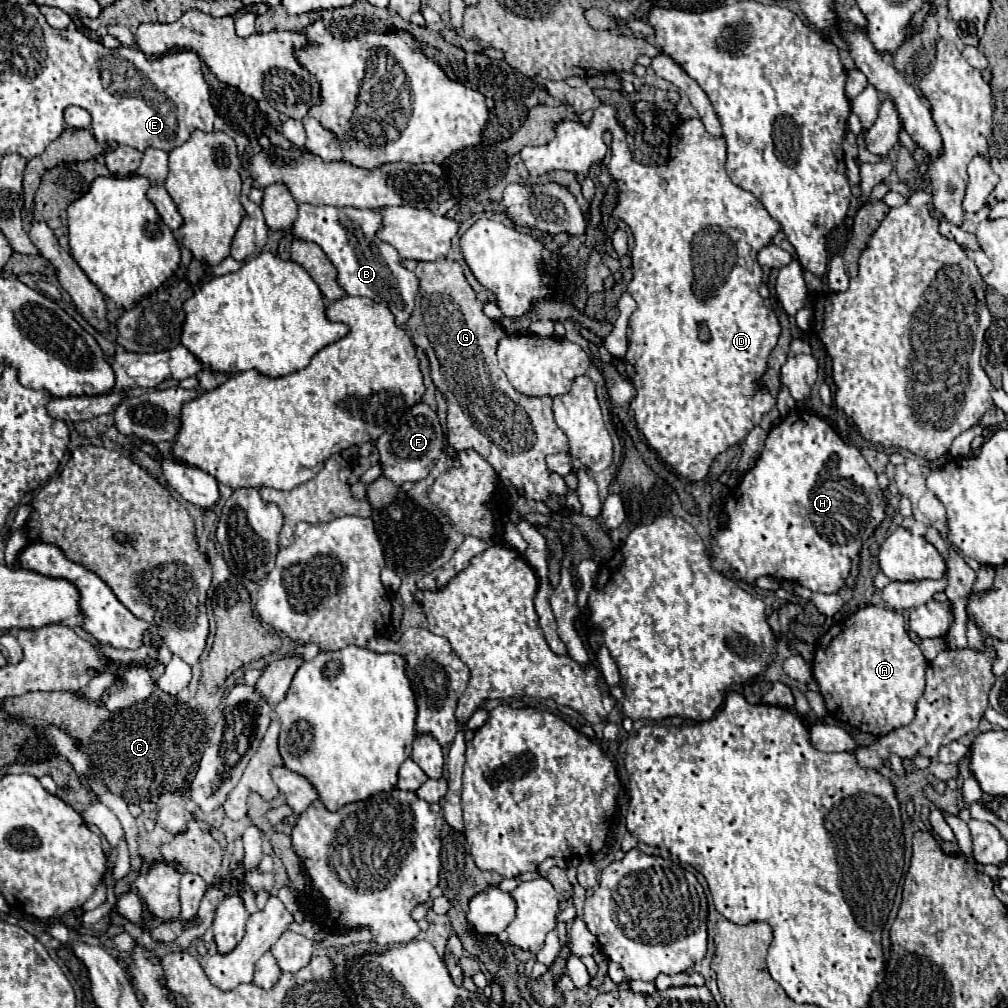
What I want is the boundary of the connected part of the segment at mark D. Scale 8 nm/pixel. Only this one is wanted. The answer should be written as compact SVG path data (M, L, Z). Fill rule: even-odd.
M600 105L588 125L576 121L560 123L556 137L548 145L524 147L520 157L532 177L566 169L574 171L578 181L582 181L588 175L590 165L606 155L606 145L602 141L606 129L614 135L610 173L620 187L614 217L626 221L636 239L632 251L634 277L626 287L626 293L630 293L638 305L628 319L632 335L624 355L626 375L636 389L630 407L638 429L659 458L678 475L690 481L700 481L708 475L716 455L742 441L776 403L764 389L756 387L780 335L776 313L764 307L758 293L762 269L756 263L756 253L772 243L774 235L780 231L780 223L770 217L764 205L750 191L744 191L730 181L724 169L726 141L708 135L700 119L684 121L678 127L666 165L640 165L632 159L626 135L610 105ZM702 325L708 331L706 339L700 337Z

